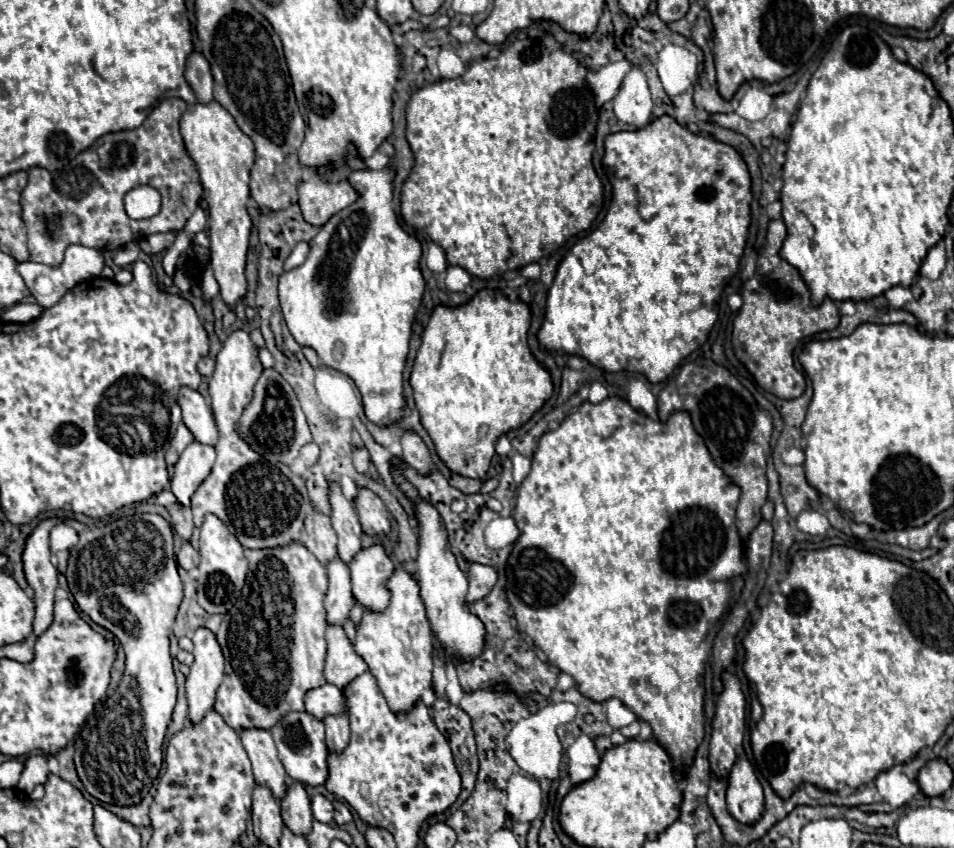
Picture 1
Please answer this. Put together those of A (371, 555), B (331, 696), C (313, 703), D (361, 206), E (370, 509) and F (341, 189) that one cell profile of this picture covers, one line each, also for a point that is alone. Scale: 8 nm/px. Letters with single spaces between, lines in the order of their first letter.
A
B C
D
E
F

